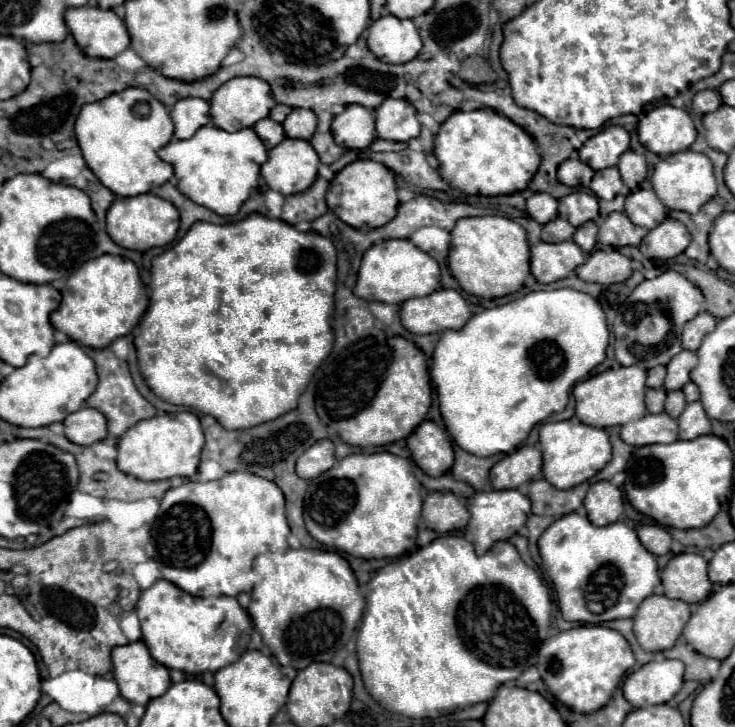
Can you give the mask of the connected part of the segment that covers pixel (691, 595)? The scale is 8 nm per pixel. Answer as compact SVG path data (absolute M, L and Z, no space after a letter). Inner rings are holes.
M684 552L674 556L662 570L664 594L682 602L704 602L712 592L708 562L700 554Z

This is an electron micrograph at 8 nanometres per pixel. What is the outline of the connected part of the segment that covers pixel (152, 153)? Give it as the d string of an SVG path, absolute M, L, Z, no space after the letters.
M126 88L104 100L84 104L74 132L78 132L78 146L88 168L116 196L146 194L174 176L172 166L158 158L158 150L174 134L174 124L166 106L144 88Z

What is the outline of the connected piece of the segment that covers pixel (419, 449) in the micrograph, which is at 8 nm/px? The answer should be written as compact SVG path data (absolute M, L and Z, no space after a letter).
M424 420L410 436L408 436L408 450L418 464L420 470L424 470L428 476L442 476L446 474L454 464L454 452L452 452L452 440L448 432L440 426L436 426L430 420Z

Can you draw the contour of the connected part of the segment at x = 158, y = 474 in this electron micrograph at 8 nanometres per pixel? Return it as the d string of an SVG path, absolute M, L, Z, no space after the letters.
M178 412L178 414L158 414L150 420L140 420L134 428L130 428L120 440L118 440L118 468L126 474L132 474L140 480L168 480L174 476L190 478L196 474L200 464L200 452L204 448L204 432L200 426L200 420L192 412Z

